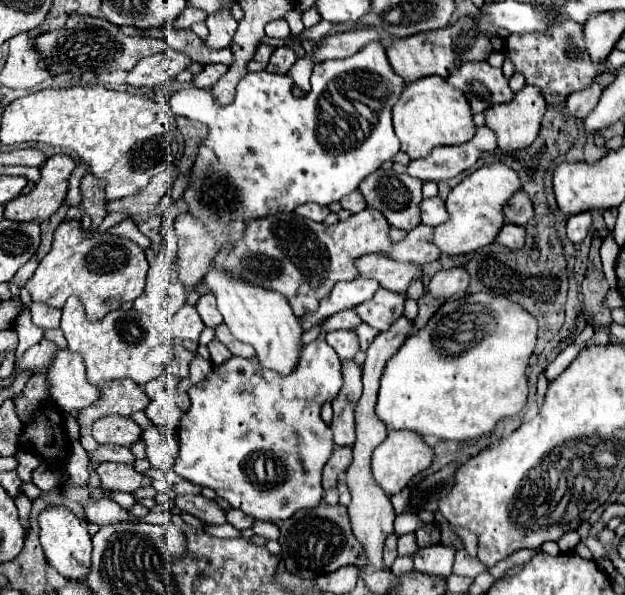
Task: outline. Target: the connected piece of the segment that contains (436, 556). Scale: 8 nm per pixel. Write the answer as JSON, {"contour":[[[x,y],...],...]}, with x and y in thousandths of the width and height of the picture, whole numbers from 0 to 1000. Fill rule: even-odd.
{"contour":[[[707,913],[669,923],[662,929],[662,956],[682,966],[717,970],[723,963],[726,933],[730,933],[730,919],[707,916]]]}

